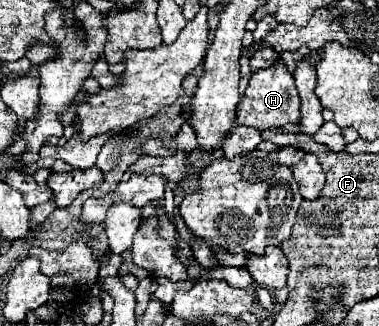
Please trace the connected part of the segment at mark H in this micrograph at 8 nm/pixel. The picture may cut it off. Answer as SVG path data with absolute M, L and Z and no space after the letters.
M277 60L271 68L263 68L253 72L249 86L237 106L237 122L245 126L253 126L259 132L269 130L269 128L281 128L285 124L297 124L299 122L299 108L301 100L295 88L293 74L285 68L281 60Z

